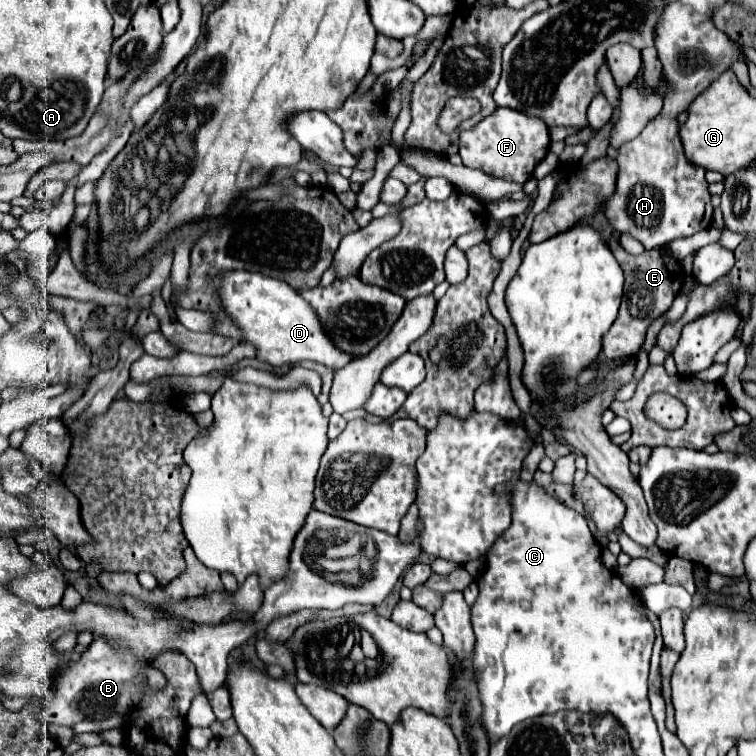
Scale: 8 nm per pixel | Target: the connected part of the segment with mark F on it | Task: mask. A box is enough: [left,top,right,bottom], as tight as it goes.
[458,107,550,183]

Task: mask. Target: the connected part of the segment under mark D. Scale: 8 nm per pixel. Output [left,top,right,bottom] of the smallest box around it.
[220,271,350,369]

